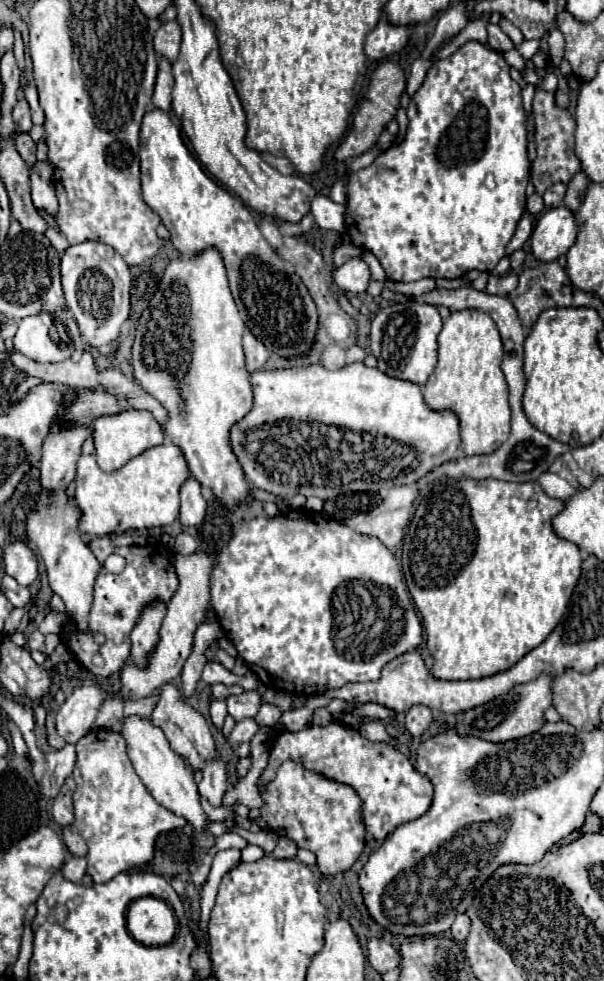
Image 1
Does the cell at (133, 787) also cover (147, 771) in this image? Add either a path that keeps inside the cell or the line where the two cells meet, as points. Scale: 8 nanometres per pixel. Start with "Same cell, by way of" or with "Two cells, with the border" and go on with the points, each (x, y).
Two cells, with the border (121, 733), (126, 742), (129, 760), (145, 788), (147, 788), (151, 796), (159, 804), (162, 804), (167, 810), (173, 811), (173, 814), (181, 816)

